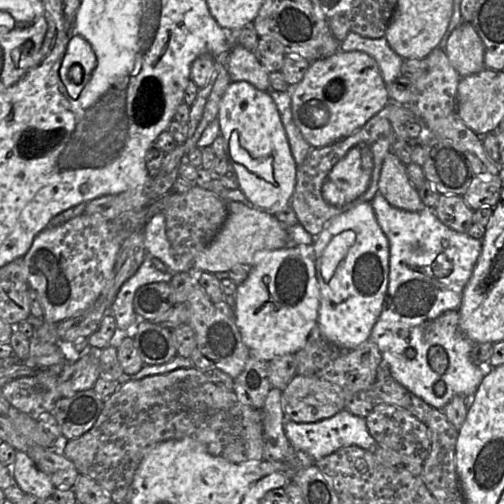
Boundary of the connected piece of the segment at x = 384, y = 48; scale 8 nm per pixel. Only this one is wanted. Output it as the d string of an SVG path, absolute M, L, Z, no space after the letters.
M349 31L340 44L340 50L345 52L361 51L371 56L377 62L386 84L401 76L401 66L404 59L390 48L385 37L372 39Z

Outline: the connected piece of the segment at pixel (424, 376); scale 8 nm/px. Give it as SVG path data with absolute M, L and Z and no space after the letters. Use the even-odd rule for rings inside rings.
M377 193L370 203L374 210L377 222L389 242L389 275L383 307L378 320L371 330L369 340L373 341L378 346L382 361L387 363L392 377L407 390L421 398L430 407L442 410L443 407L457 395L464 396L470 401L470 398L481 383L484 373L479 366L471 361L470 352L474 343L470 341L461 330L458 309L462 301L463 290L472 275L473 269L481 253L482 241L471 238L467 233L459 233L450 229L437 218L432 209L424 208L419 212L405 211L391 206L380 193ZM439 381L443 381L446 386L445 393L442 396L438 396L434 392L434 385Z

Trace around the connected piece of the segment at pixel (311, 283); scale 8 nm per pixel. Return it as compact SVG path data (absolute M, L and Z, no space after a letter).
M296 245L291 248L258 252L250 266L247 279L237 286L234 305L236 325L250 354L258 359L270 362L285 354L295 354L305 345L309 333L317 324L320 293L315 264L305 252L305 248Z

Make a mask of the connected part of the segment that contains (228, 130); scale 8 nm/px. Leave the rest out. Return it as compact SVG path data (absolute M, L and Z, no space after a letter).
M246 81L231 82L227 87L219 107L217 119L220 135L224 139L224 152L234 167L239 189L256 207L270 213L276 213L290 205L296 183L296 163L291 153L287 136L277 107L268 91L261 91Z

